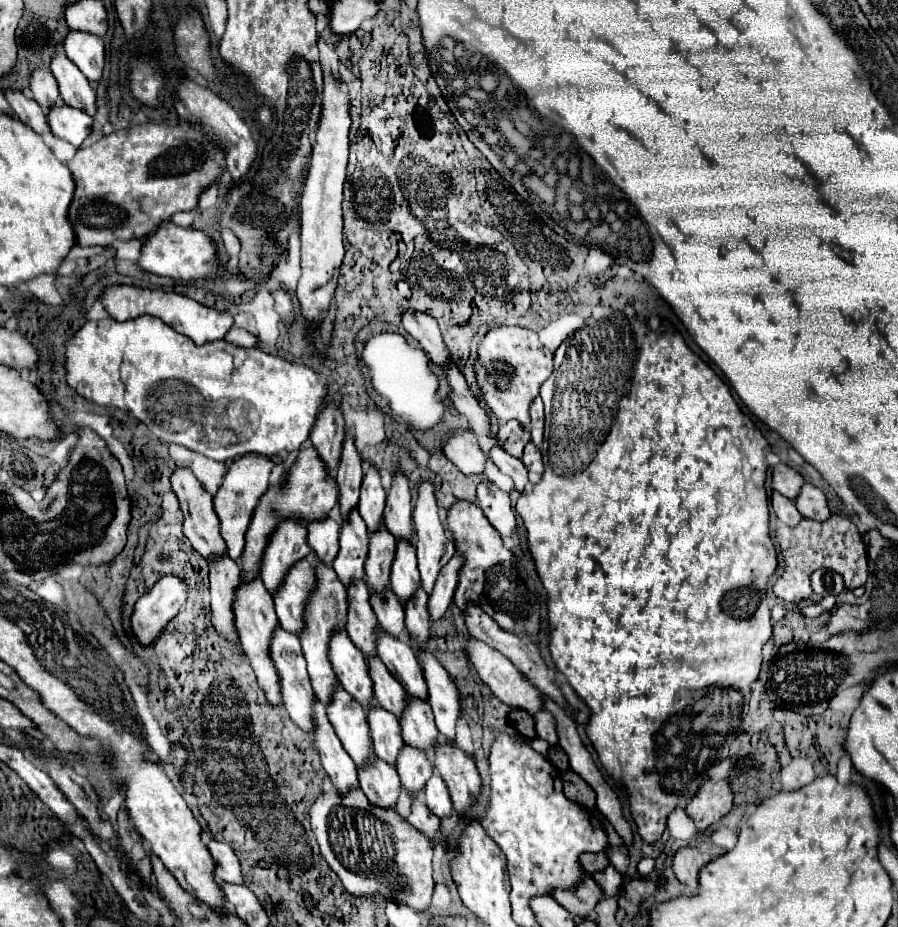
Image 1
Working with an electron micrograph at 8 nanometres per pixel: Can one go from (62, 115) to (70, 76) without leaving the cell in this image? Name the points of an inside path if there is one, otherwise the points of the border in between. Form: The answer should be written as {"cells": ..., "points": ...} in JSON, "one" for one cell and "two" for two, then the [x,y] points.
{"cells":"two","points":[[62,103],[68,104],[73,108],[82,110],[84,113],[87,113],[90,117],[92,117]]}

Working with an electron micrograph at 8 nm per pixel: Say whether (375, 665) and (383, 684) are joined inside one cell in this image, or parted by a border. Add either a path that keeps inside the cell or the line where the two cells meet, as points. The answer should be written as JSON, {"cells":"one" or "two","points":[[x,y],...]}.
{"cells":"one","points":[[377,675]]}

